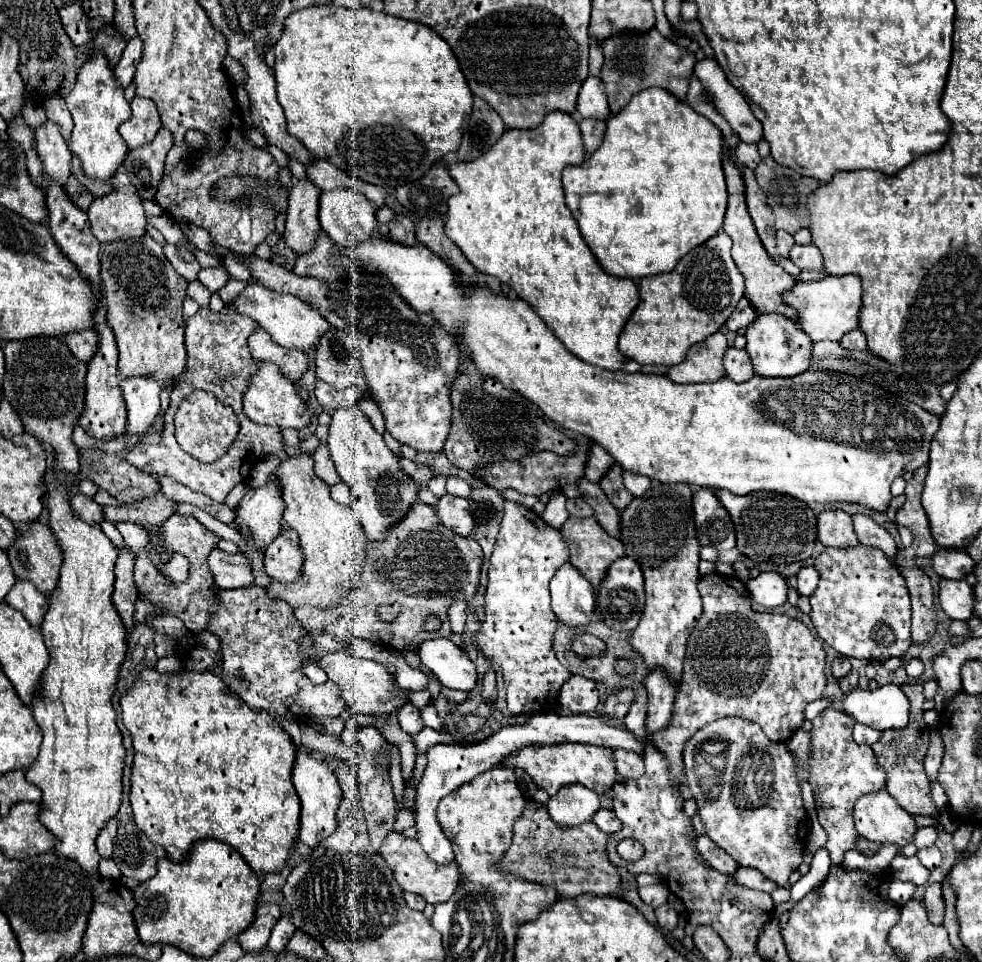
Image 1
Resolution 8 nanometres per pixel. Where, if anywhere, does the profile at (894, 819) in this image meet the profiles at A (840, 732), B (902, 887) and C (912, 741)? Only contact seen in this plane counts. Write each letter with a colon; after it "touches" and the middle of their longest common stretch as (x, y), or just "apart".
A: touches (854, 805)
B: apart
C: touches (897, 802)

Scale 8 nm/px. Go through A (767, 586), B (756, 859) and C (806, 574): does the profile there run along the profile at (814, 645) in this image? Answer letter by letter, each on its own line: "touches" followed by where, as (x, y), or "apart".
A: touches (748, 592)
B: touches (720, 719)
C: apart

